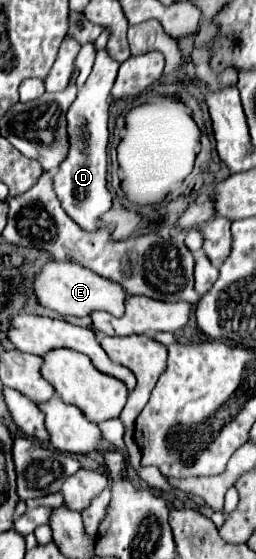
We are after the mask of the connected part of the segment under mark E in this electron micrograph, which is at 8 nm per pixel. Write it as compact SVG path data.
M48 262L34 280L34 292L38 296L38 302L46 308L52 308L60 312L62 316L90 316L94 310L110 312L112 316L124 314L124 300L128 298L128 292L108 278L100 278L92 270L74 264L74 262Z

